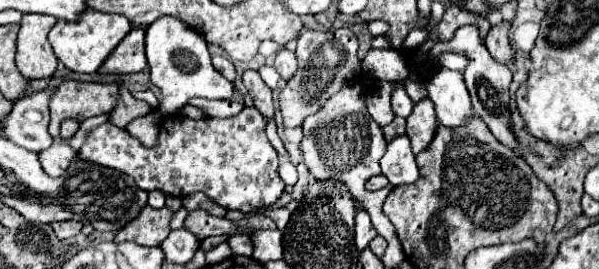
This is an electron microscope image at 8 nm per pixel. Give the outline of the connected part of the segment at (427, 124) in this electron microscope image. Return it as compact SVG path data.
M424 98L420 102L416 102L412 114L406 118L408 126L406 126L406 134L412 142L412 150L414 154L424 152L430 144L432 138L436 136L436 128L438 128L438 118L432 106L430 98Z

